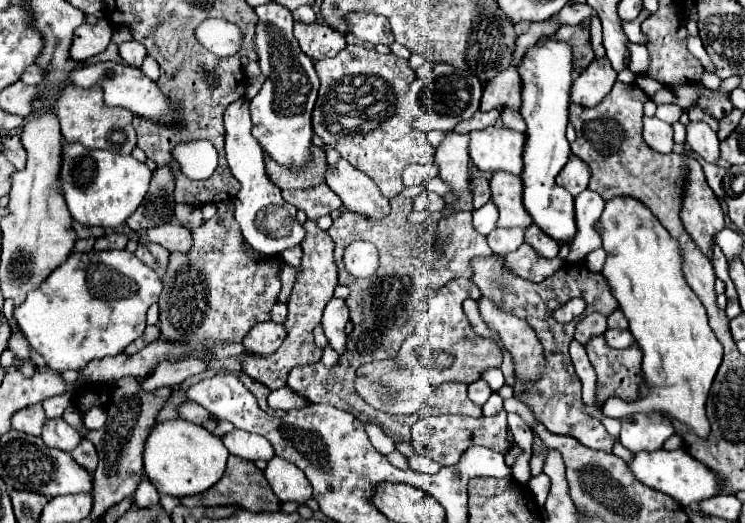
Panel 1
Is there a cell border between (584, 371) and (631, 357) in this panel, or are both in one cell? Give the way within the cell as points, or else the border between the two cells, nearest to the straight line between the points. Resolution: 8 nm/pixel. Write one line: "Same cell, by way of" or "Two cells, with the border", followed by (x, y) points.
Two cells, with the border (585, 346), (586, 354), (588, 355), (589, 361), (591, 362), (591, 365), (593, 366), (593, 369), (596, 373), (595, 397), (596, 400), (602, 406)

